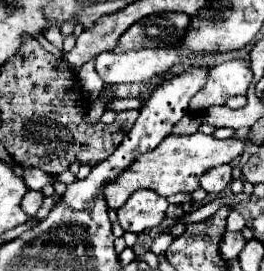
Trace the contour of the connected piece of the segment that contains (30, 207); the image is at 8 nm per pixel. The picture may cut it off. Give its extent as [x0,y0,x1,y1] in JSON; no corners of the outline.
[21,190,43,216]

